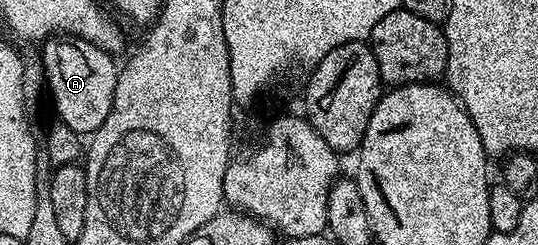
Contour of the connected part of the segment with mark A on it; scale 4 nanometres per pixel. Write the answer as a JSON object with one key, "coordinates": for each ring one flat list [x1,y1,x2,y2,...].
{"coordinates":[[70,36,46,39,41,46,41,57,46,74,46,89,50,101,51,98,55,101,58,121,69,124,69,128,81,136,94,134,101,124,105,124,109,87,117,73,116,59,93,44]]}

